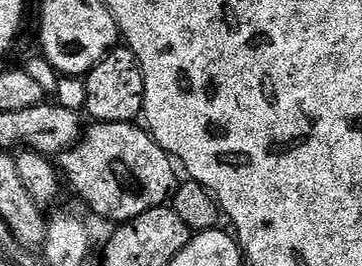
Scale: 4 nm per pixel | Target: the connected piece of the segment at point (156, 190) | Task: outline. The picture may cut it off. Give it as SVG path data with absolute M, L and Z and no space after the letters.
M94 122L92 126L77 144L59 155L60 172L67 181L69 177L78 197L99 218L112 225L126 223L135 217L143 217L143 213L151 209L166 206L179 186L173 156L168 155L148 130L136 122Z

